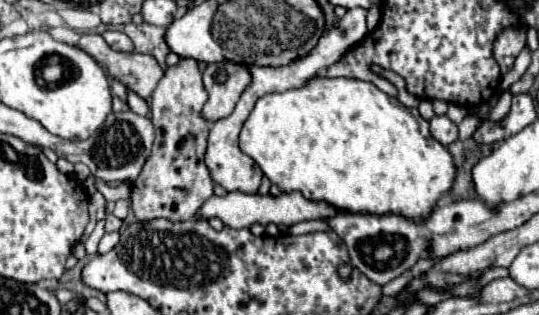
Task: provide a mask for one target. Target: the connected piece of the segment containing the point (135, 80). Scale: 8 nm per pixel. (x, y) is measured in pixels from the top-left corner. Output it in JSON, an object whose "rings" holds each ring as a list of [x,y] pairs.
{"rings":[[[82,34],[78,46],[92,58],[96,58],[98,64],[104,66],[110,76],[118,78],[124,86],[128,86],[142,98],[152,96],[158,80],[164,74],[152,56],[136,52],[114,52],[100,34]]]}

